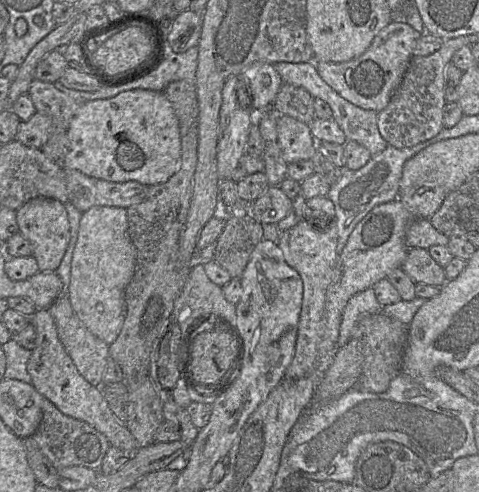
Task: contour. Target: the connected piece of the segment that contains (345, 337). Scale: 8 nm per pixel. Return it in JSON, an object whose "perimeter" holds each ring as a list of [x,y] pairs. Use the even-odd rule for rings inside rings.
{"perimeter":[[[368,288],[354,295],[346,304],[342,313],[339,329],[338,349],[344,347],[352,338],[355,326],[364,316],[382,312],[374,289]]]}

